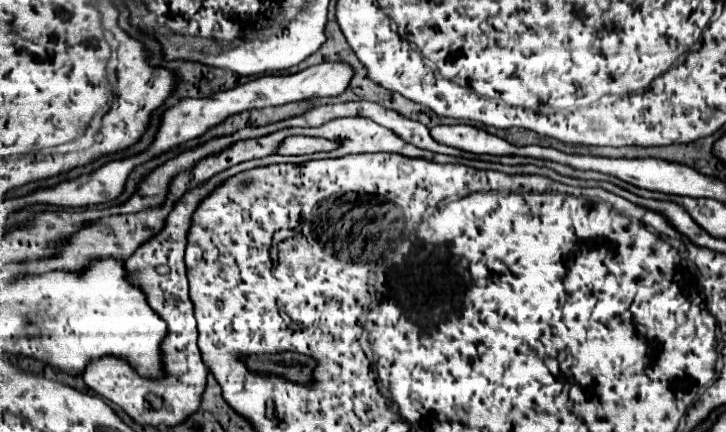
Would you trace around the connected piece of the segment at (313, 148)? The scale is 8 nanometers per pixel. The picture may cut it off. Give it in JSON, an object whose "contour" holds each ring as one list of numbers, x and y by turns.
{"contour":[[288,136,276,148,276,154,312,154,320,150,332,150,336,142,322,140,322,138,308,138,308,136]]}

